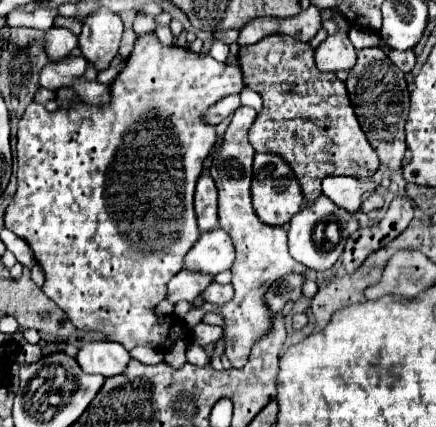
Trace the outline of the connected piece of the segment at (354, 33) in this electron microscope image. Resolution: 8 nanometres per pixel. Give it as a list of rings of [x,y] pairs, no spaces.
[[[351,28],[351,32],[349,32],[349,40],[353,42],[353,46],[355,46],[357,50],[371,48],[371,46],[379,46],[379,44],[381,44],[381,36],[379,36],[379,32],[363,30],[363,28]]]

